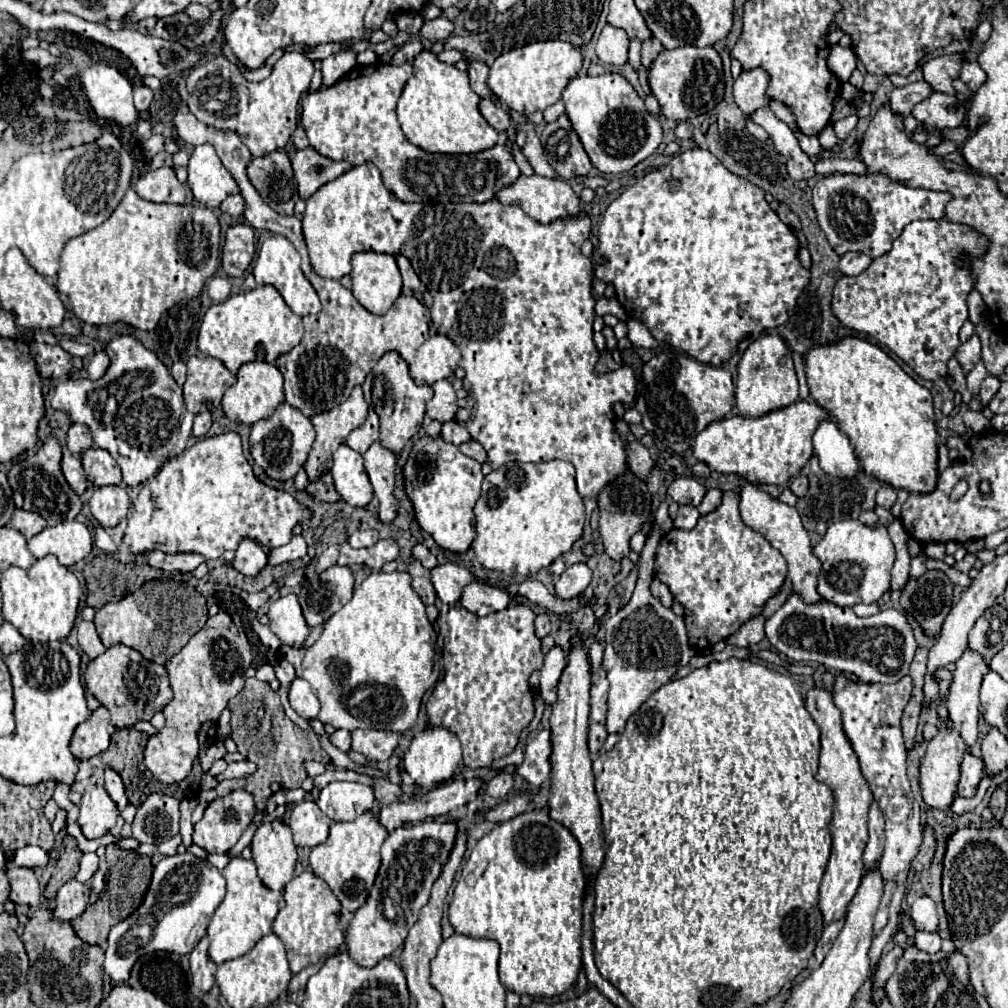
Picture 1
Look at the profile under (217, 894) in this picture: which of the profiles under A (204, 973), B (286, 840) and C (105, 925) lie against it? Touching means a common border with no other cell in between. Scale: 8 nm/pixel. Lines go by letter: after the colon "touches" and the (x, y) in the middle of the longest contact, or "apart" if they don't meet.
A: touches (196, 943)
B: apart
C: touches (133, 910)

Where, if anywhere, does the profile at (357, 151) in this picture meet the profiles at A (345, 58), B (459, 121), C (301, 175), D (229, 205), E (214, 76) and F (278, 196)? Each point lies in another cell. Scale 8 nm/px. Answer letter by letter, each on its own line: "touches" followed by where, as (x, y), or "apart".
A: touches (341, 78)
B: touches (416, 144)
C: touches (330, 158)
D: apart
E: touches (299, 106)
F: apart

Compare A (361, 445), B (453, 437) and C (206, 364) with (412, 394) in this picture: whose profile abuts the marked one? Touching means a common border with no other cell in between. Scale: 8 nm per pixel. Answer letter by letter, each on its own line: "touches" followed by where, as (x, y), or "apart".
A: touches (379, 420)
B: apart
C: apart

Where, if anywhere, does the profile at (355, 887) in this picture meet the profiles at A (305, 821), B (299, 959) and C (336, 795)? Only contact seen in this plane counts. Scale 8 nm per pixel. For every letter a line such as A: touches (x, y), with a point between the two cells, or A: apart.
A: touches (326, 837)
B: touches (330, 889)
C: touches (355, 818)

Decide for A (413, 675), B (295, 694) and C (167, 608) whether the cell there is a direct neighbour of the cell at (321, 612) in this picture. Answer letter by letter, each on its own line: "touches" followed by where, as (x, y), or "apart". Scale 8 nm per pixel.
A: touches (341, 606)
B: apart
C: apart

